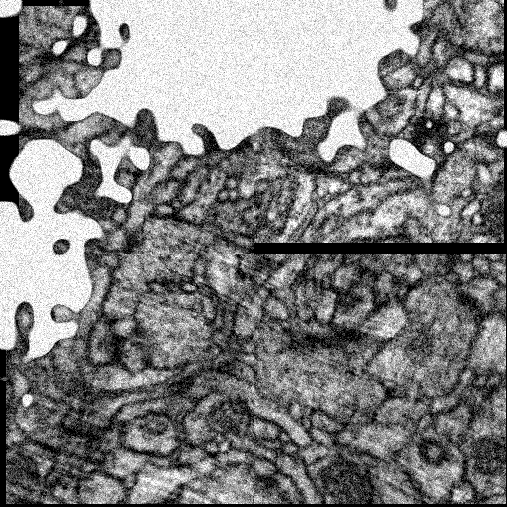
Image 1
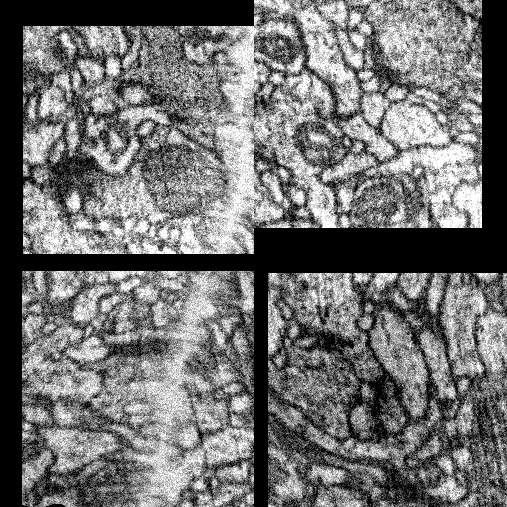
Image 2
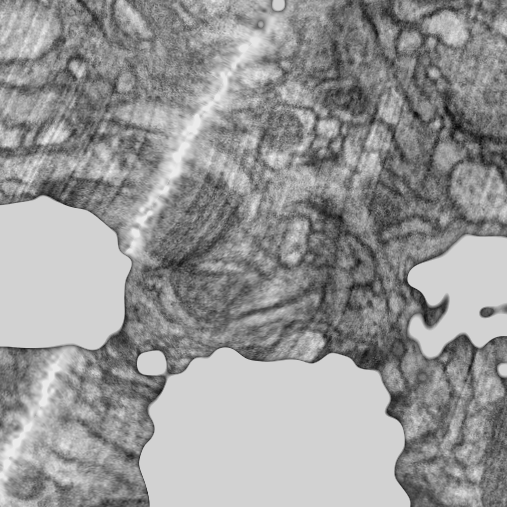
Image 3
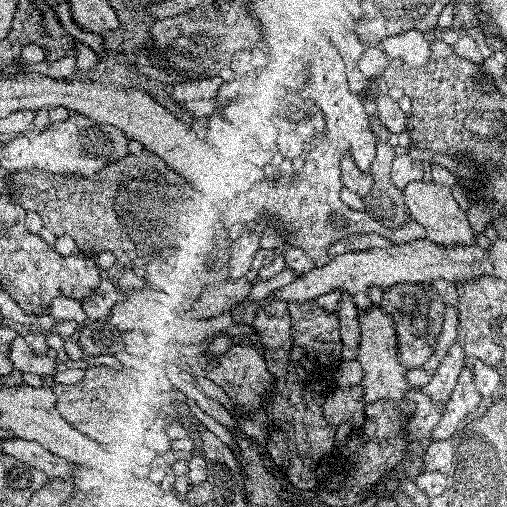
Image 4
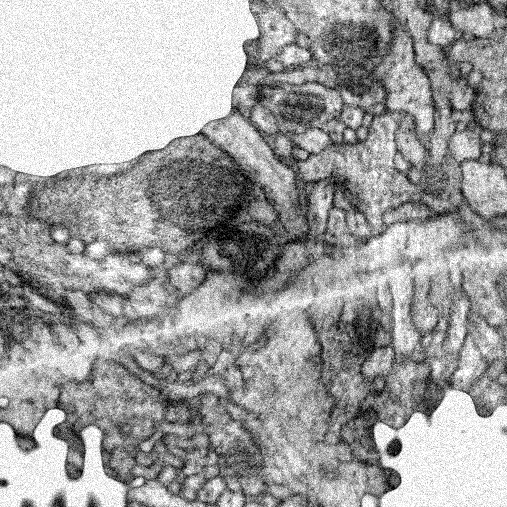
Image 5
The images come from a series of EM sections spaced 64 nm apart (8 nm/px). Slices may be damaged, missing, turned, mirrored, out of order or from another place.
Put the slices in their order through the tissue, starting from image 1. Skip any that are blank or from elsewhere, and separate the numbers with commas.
1, 2, 3, 4, 5

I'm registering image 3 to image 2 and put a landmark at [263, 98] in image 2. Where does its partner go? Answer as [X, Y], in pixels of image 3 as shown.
[333, 151]

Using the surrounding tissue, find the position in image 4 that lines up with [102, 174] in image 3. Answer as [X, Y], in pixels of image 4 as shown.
[61, 165]

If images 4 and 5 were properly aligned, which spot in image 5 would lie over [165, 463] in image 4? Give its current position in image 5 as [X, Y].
[176, 463]

